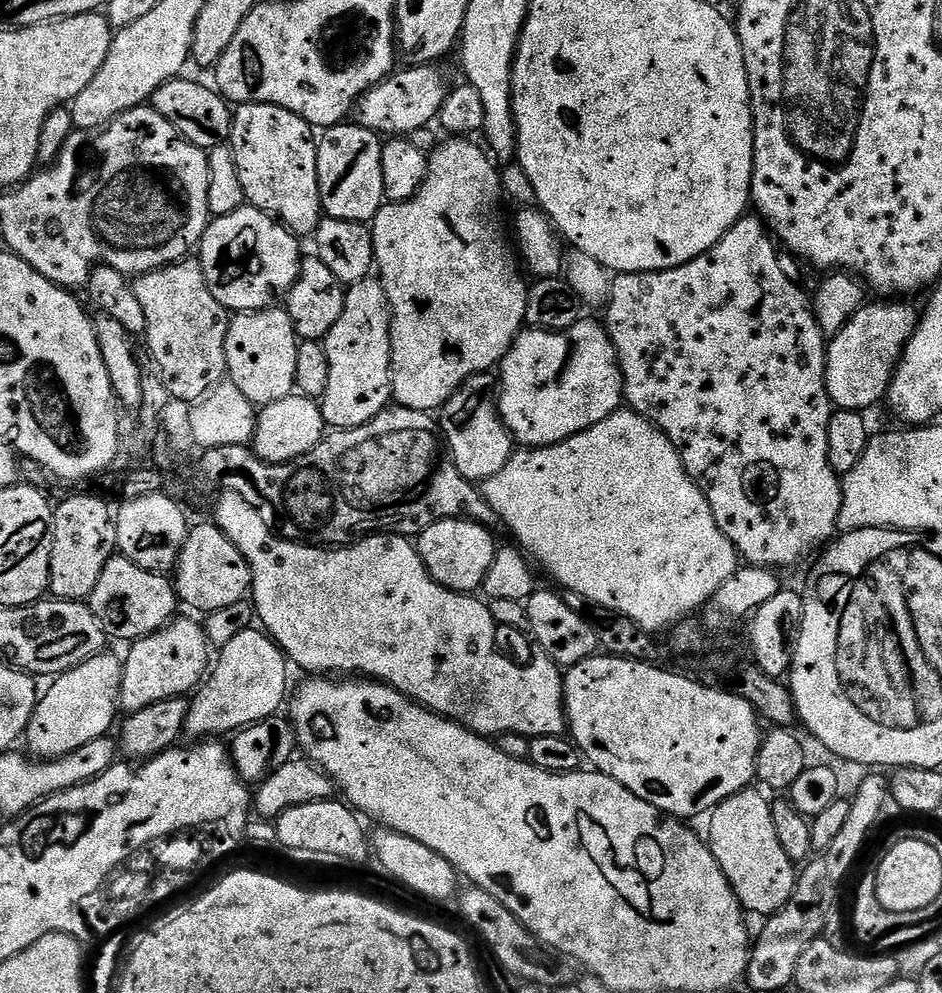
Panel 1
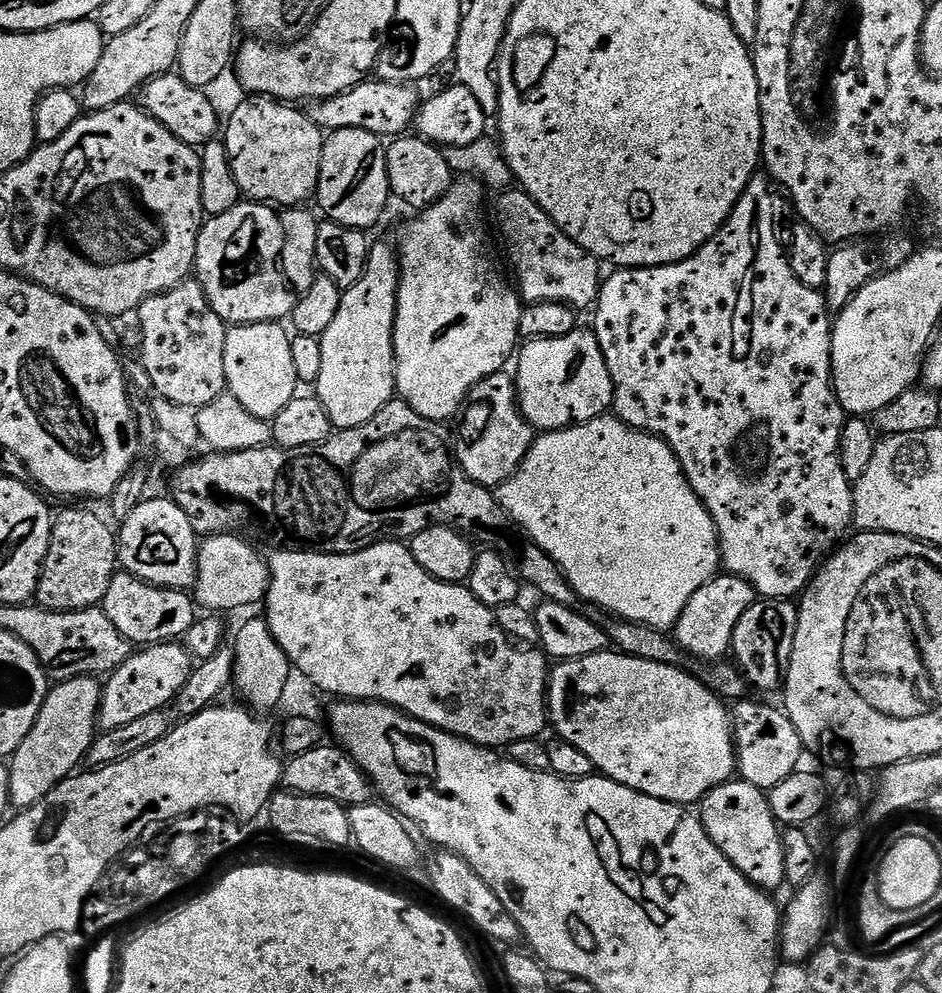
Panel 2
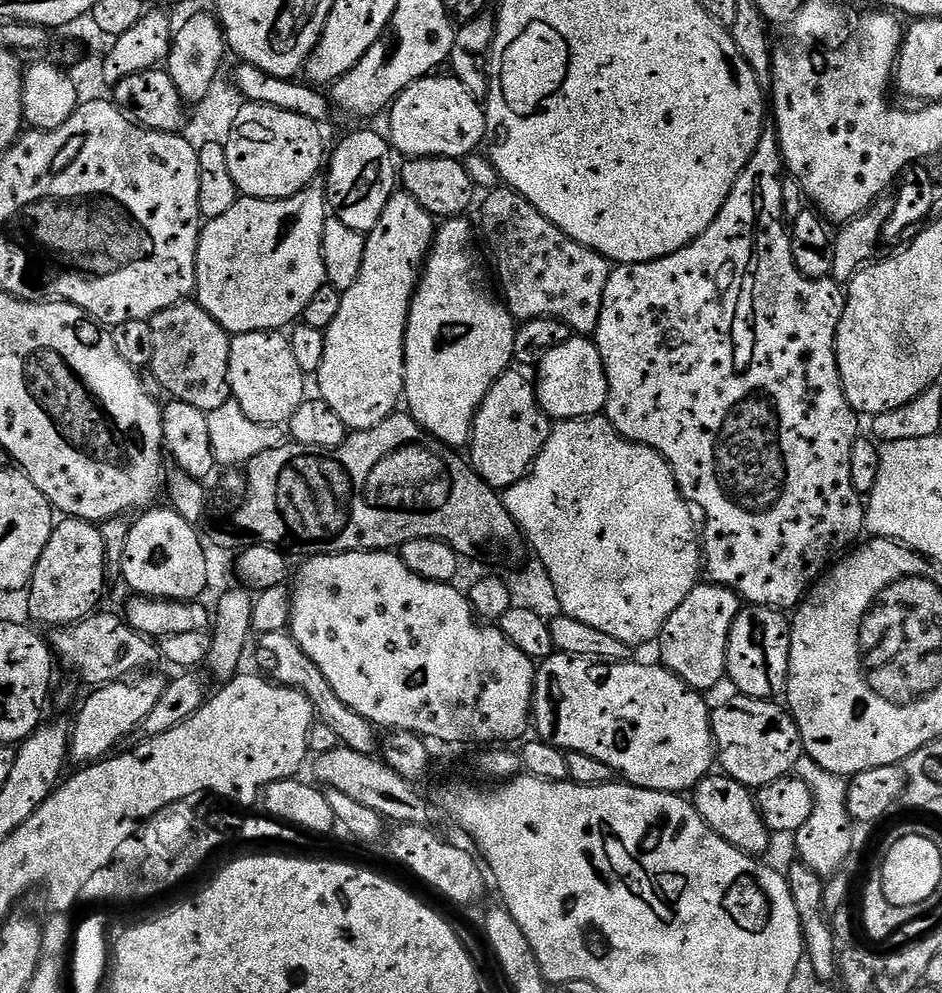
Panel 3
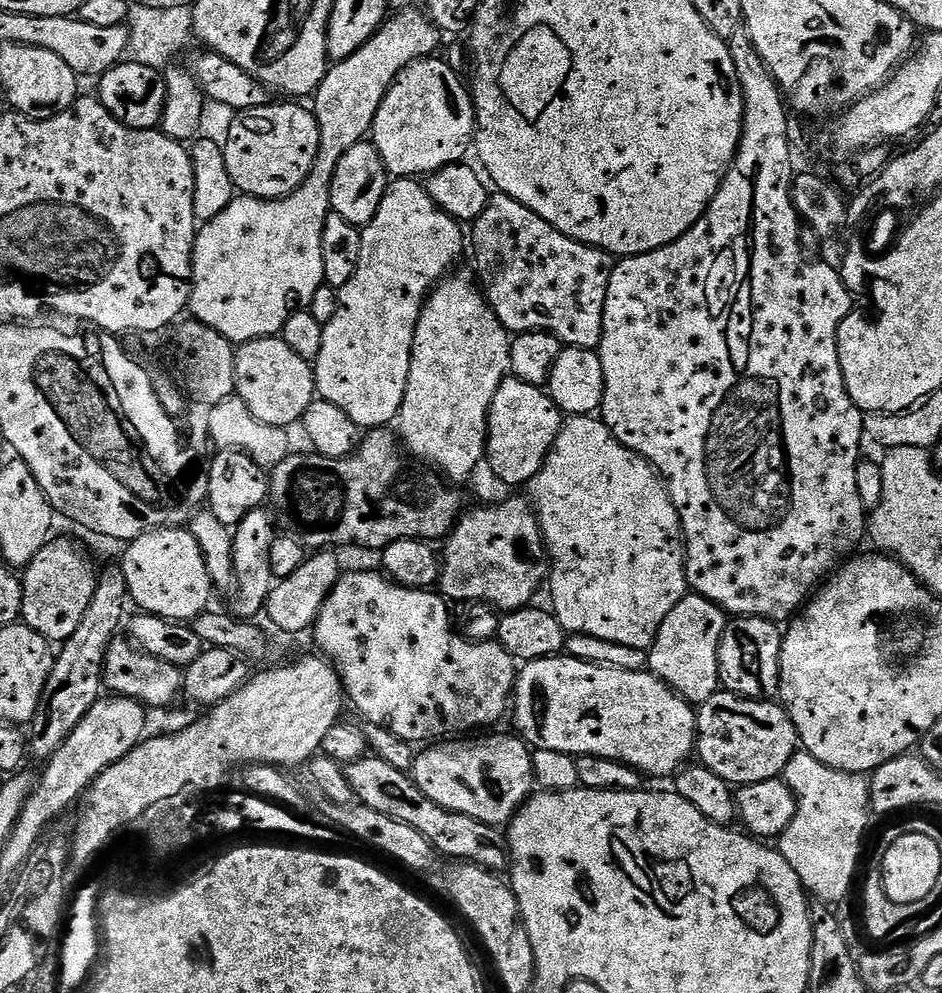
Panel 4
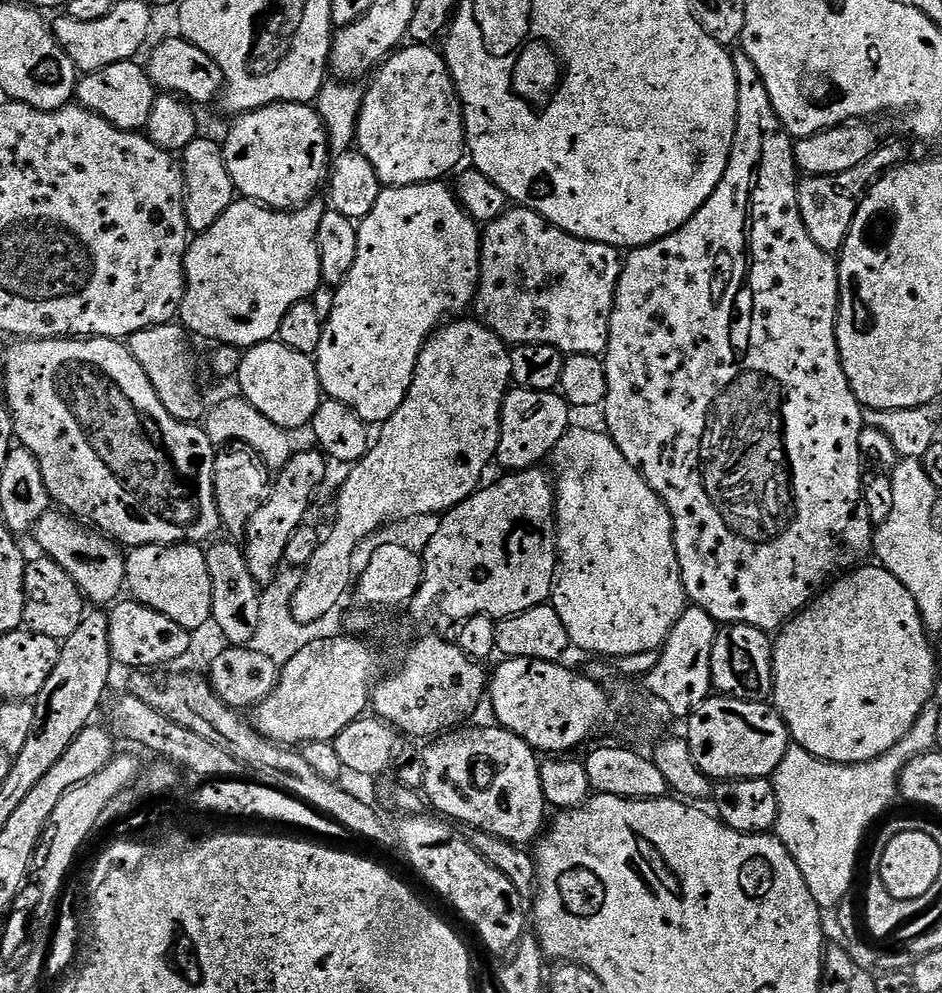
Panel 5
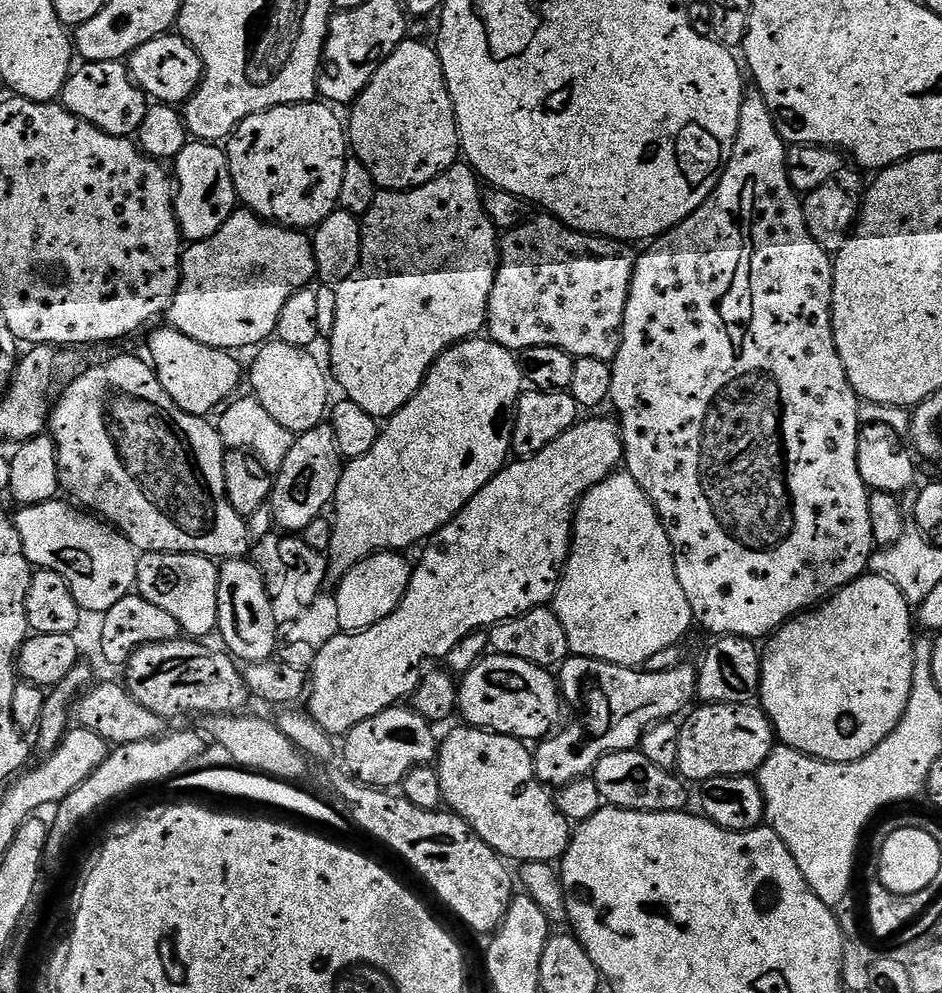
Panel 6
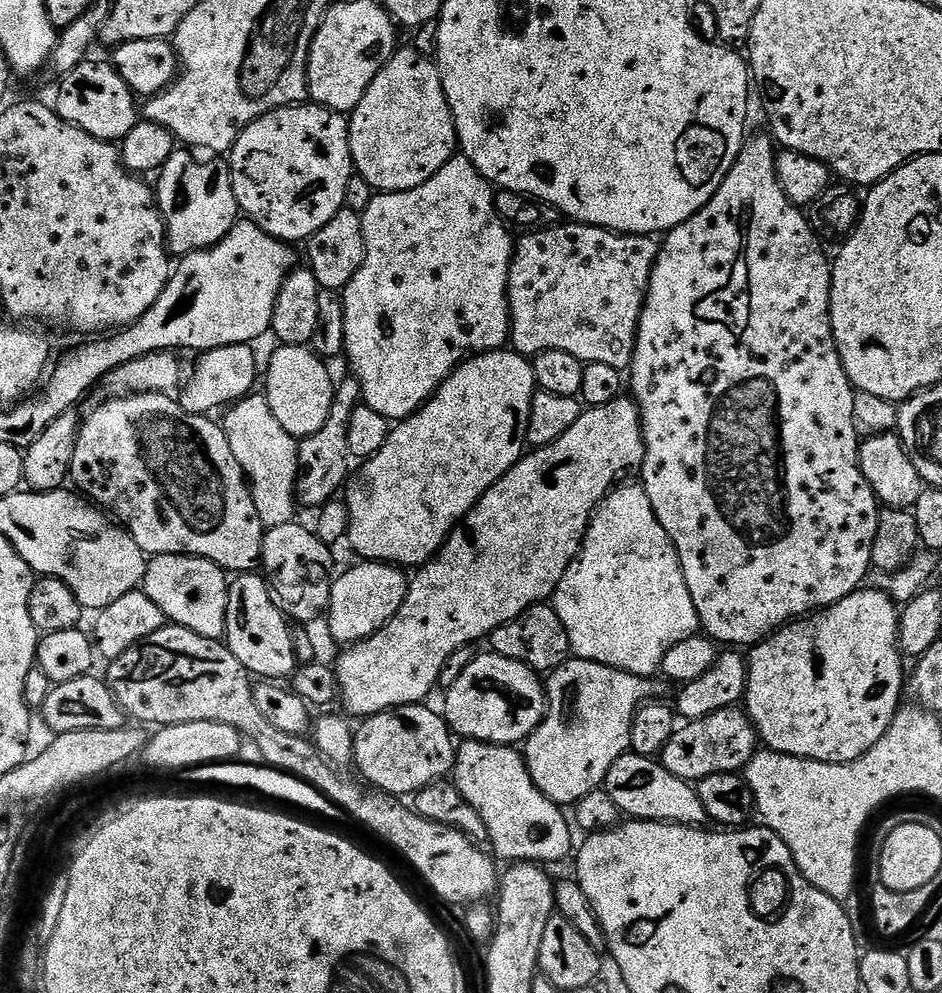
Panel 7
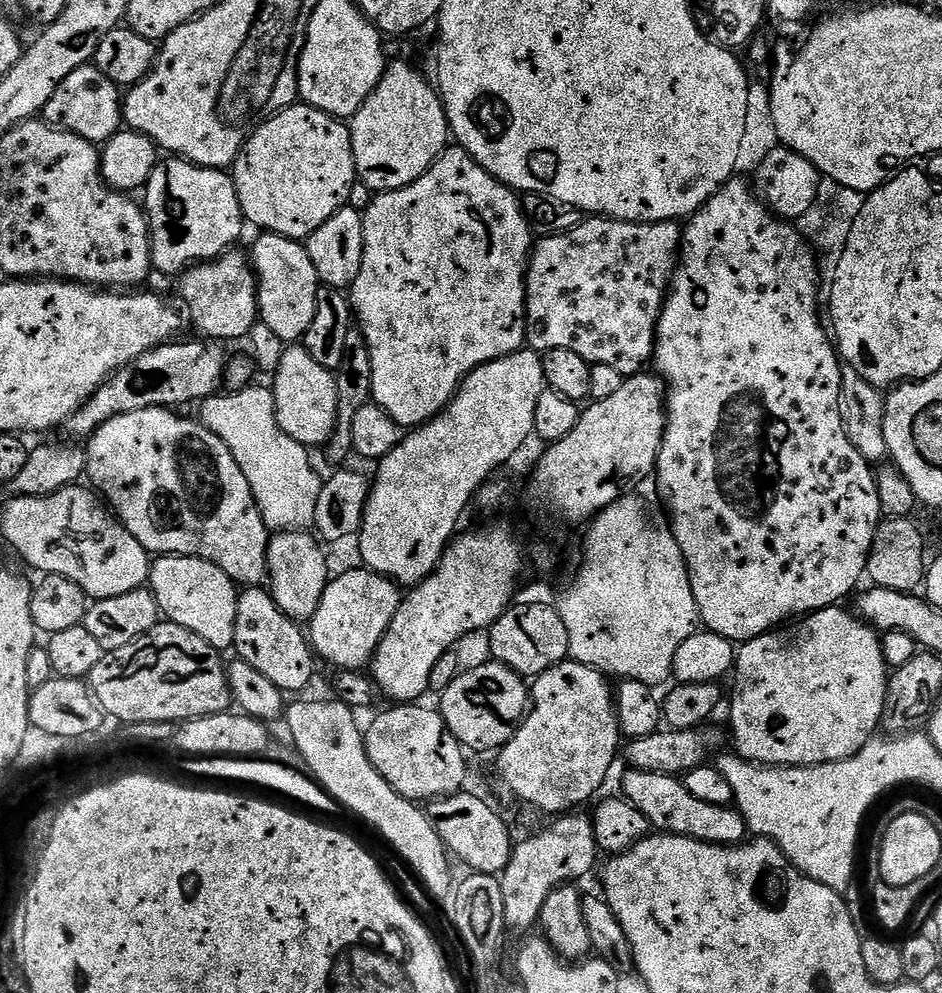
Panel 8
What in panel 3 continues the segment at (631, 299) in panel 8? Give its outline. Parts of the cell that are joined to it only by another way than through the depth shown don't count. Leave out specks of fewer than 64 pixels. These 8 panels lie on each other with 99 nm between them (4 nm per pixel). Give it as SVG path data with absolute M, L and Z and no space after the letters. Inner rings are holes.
M497 186L485 196L488 197L480 208L478 228L483 243L485 240L492 251L492 260L500 275L499 291L509 314L520 322L534 318L554 318L561 320L573 333L595 333L610 261L574 242L529 200L511 188Z

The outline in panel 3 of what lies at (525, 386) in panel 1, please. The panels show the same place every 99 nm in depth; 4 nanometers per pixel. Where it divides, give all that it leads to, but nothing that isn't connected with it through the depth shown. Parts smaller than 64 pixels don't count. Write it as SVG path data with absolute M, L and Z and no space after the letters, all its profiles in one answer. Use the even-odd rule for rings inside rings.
M573 338L562 346L554 346L540 360L540 373L534 376L536 397L542 410L553 421L579 420L603 413L608 406L608 383L602 358L595 343L588 338Z

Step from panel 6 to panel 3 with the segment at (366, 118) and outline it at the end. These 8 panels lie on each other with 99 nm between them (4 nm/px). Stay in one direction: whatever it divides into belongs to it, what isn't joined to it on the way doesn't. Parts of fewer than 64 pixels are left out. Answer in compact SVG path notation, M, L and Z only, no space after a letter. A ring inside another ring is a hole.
M433 74L424 76L421 80L415 80L401 96L396 97L390 105L388 116L387 139L401 157L411 158L413 156L449 156L452 160L467 158L475 153L486 140L486 129L484 126L484 110L481 101L462 86L455 76L451 74Z

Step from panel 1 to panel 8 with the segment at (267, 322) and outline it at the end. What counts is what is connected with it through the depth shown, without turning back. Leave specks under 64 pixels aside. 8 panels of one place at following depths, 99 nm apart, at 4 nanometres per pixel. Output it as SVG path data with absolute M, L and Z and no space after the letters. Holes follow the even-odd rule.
M288 346L284 349L284 357L274 383L271 385L276 399L278 426L294 438L294 442L304 445L309 450L327 445L336 431L336 415L338 414L338 390L333 369L318 366L314 358L303 346Z

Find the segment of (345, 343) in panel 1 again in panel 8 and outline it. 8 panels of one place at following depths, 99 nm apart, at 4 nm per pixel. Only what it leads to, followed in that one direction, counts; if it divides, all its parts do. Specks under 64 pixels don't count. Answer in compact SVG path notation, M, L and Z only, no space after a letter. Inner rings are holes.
M449 146L444 149L444 155L432 164L431 170L422 174L410 186L399 188L393 192L382 192L373 195L368 209L362 213L364 218L364 257L362 270L358 270L358 278L350 289L350 303L355 319L358 321L359 331L364 334L364 341L368 343L370 360L374 362L374 386L371 399L386 410L390 418L399 424L401 429L411 430L427 424L435 419L440 412L448 407L452 397L460 388L460 381L464 380L478 366L489 364L500 358L521 351L526 344L526 282L528 261L534 247L534 235L528 220L524 217L524 208L520 205L521 197L512 189L498 182L465 148Z

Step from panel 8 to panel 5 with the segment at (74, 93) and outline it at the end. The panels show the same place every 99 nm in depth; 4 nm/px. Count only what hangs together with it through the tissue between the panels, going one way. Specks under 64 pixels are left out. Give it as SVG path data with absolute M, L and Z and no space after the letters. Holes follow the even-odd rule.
M127 60L81 75L74 100L79 107L90 109L115 128L124 132L140 132L147 129L157 95L158 89L149 78L147 67L136 60Z

